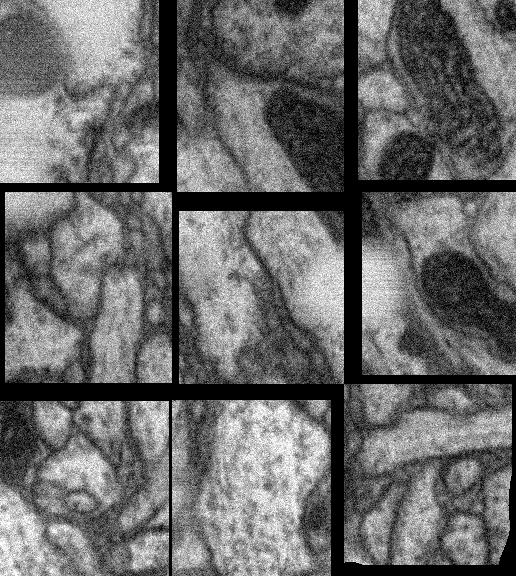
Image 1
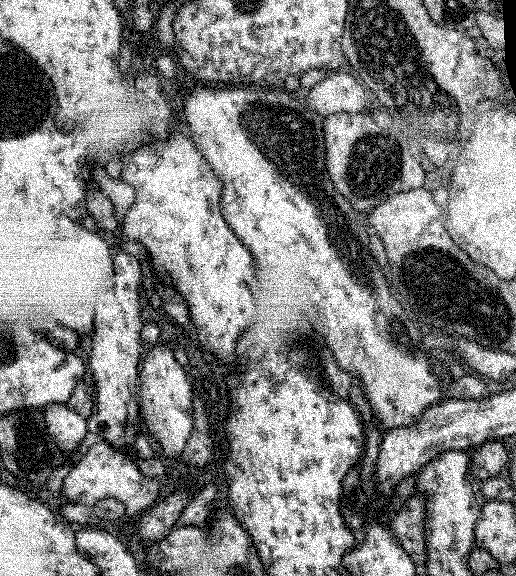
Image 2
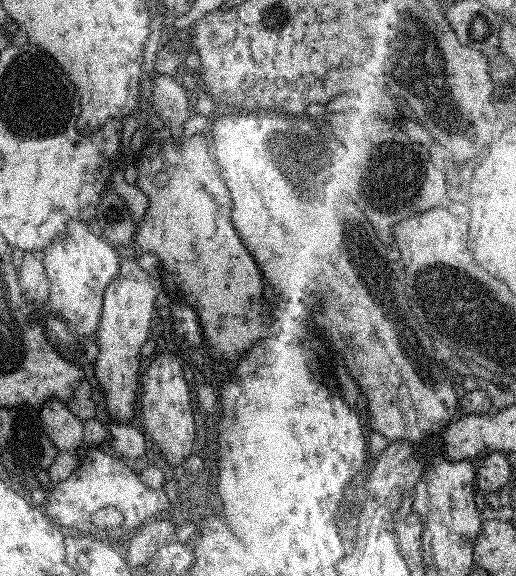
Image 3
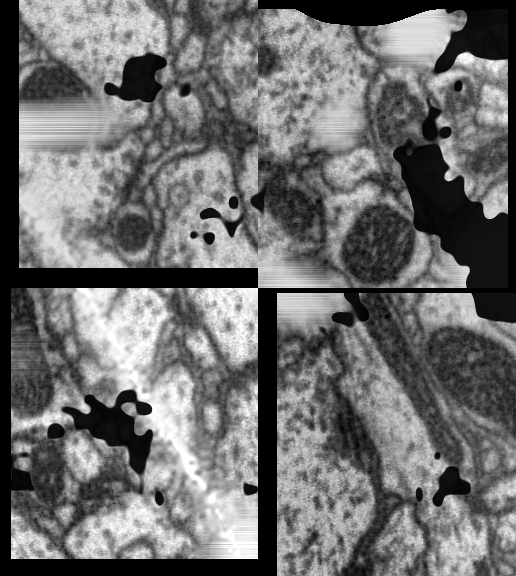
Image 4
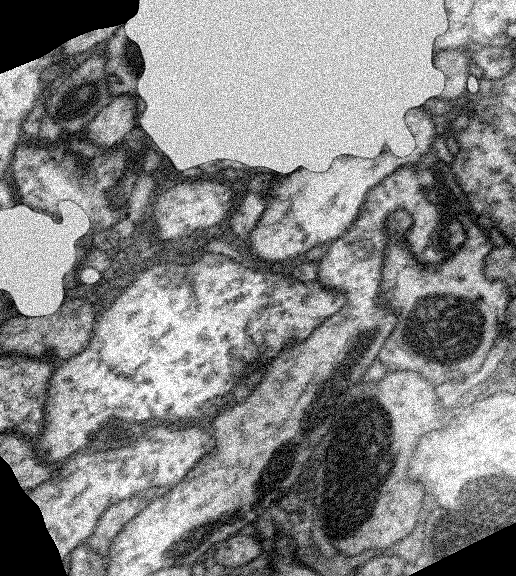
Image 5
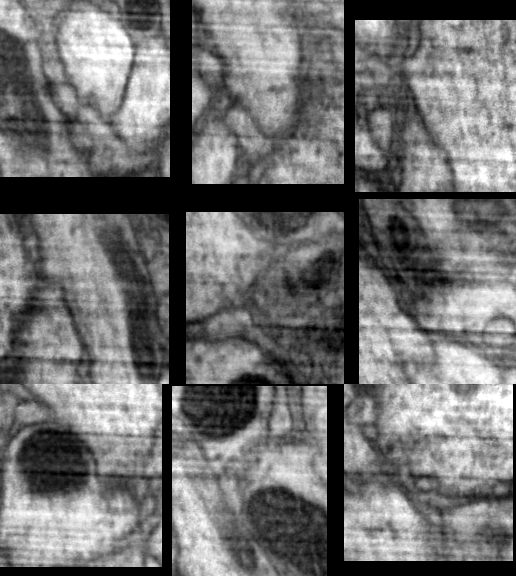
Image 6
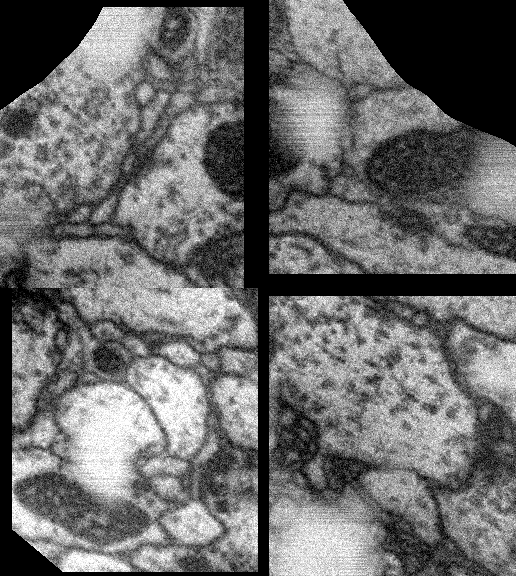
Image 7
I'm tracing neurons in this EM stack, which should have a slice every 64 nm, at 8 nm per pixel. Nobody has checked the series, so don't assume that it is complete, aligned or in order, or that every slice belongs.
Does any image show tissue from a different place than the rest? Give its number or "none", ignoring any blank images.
none

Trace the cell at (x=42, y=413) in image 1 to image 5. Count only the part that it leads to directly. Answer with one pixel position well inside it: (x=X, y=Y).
(x=113, y=123)

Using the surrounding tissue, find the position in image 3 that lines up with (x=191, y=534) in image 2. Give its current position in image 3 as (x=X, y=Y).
(x=185, y=550)

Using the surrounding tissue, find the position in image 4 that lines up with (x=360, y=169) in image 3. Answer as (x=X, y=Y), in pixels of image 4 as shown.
(x=350, y=235)

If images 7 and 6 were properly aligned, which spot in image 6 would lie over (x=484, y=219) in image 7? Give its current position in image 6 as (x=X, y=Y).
(x=137, y=252)

